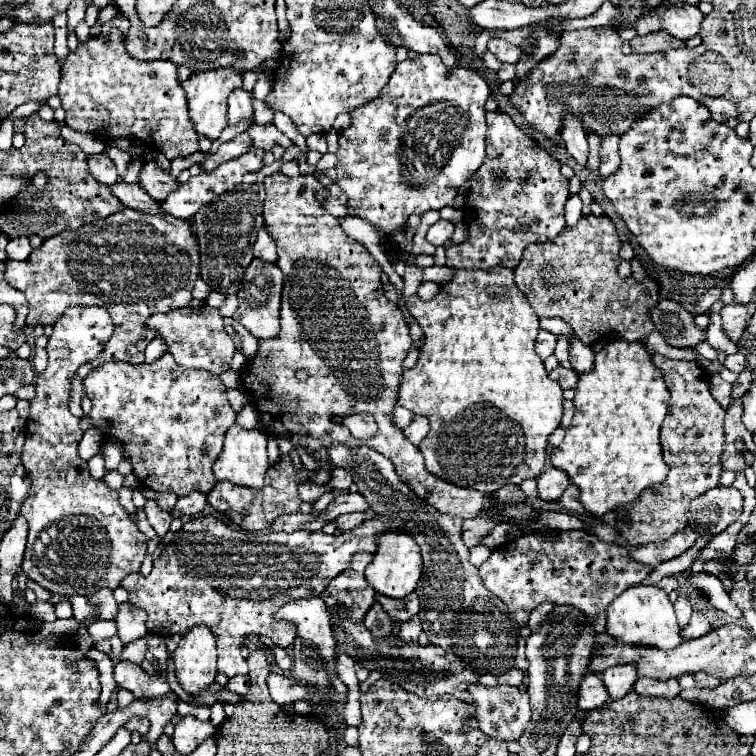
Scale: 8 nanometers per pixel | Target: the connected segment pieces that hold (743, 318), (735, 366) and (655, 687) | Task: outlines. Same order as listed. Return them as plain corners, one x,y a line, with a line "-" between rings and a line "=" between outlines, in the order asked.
732,304
732,306
724,306
722,312
722,326
728,334
728,338
732,342
738,342
740,336
744,333
744,328
750,320
750,314
748,314
748,308
744,304
=
731,355
726,358
726,360
724,362
724,367
726,367
727,369
729,369
732,372
739,374
747,366
747,361
739,361
740,359
745,360
745,356
=
638,678
634,690
640,696
652,696
652,698
674,698
680,694
680,686
676,678
668,682
660,682
654,678

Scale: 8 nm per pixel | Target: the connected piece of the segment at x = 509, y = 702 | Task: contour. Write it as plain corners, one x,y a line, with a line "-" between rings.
468,684
466,692
472,698
472,704
476,708
476,718
480,722
480,730
486,732
492,738
498,740
516,740
526,730
526,724
530,720
530,704
528,694
514,686
482,686
482,684

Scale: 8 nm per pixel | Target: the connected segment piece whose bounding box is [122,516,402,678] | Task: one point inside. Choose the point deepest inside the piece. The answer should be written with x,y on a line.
230,581

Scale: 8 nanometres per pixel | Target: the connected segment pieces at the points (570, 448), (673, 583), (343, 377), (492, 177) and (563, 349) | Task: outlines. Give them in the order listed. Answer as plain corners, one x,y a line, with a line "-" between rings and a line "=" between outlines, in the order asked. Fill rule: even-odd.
608,342
594,356
594,368
590,372
580,374
574,396
576,414
572,418
570,428
566,430
562,444
552,450
550,462
552,466
564,470
570,476
570,480
580,488
580,502
590,514
602,516
620,504
630,508
644,488
664,482
668,466
662,460
662,448
658,438
662,420
668,412
668,402
670,394
664,386
664,378
660,370
654,366
646,346
640,342
=
674,576
662,578
658,582
658,588
664,588
668,592
668,596
670,596
670,602
676,602
676,598
678,598
678,580
=
272,174
272,176
266,176
264,180
264,188
266,188
266,200
264,200
264,222
268,226
268,232
270,236
276,240
278,244
278,266
280,270
284,272
284,292
282,292
282,312
280,312
280,334
276,338
270,338
270,340
264,340
264,342
258,342
258,350
256,350
256,356
250,358
246,362
246,366
240,370
240,380
242,380
242,390
250,396
250,400
254,402
256,410
258,410
258,422
260,422
260,428
264,432
268,432
268,436
274,436
278,442
280,440
288,440
292,442
294,448
302,448
306,454
320,454
320,458
324,458
322,462
316,460
316,466
318,470
326,470
330,476
332,476
332,470
334,470
334,464
330,462
328,458
328,446
332,446
334,442
340,442
344,446
360,446
360,444
366,444
366,440
358,440
354,438
348,428
342,424
342,420
346,416
350,416
352,412
370,412
376,422
378,422
378,428
382,428
374,438
368,440
368,446
372,446
374,450
378,450
380,454
384,454
388,460
394,462
396,466
396,472
400,474
400,478
404,478
404,482
408,482
408,486
412,486
412,490
416,490
418,498
424,498
426,502
430,502
438,512
442,514
450,514
450,516
460,516
460,518
474,518
478,516
480,512
488,510
494,506
492,502
492,494
482,494
478,490
468,490
468,488
458,488
458,486
448,486
448,482
440,482
440,478
432,478
432,474
428,474
428,470
424,470
424,458
418,450
418,446
414,446
408,438
404,438
404,432
400,428
396,428
396,424
392,422
392,410
396,406
396,396
398,396
398,390
400,390
400,378
402,378
402,372
404,372
404,358
412,346
412,338
410,338
410,328
408,324
404,322
402,318
402,312
396,304
388,302
386,296
384,296
384,288
382,288
382,280
380,280
380,274
382,274
382,268
380,264
372,258
372,254
360,244
356,242
354,238
346,236
338,224
338,218
324,212
320,208
320,202
324,200
326,196
326,188
314,178
314,174
308,174
308,176
300,176
300,178
288,178
284,174
-
298,370
306,370
308,372
308,378
306,380
298,380
296,378
296,372
=
500,110
488,112
486,122
486,158
480,170
472,174
464,206
468,240
446,250
446,266
450,268
516,268
528,244
550,240
566,226
564,204
570,190
568,178
560,174
560,162
526,136
508,114
=
560,336
558,338
558,344
556,344
556,354
554,354
556,358
558,358
558,362
560,362
560,366
564,366
566,370
570,368
570,370
574,370
572,368
572,364
570,364
570,360
568,360
568,340
564,338
564,336

